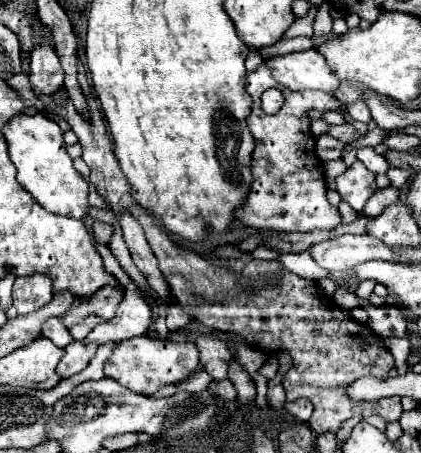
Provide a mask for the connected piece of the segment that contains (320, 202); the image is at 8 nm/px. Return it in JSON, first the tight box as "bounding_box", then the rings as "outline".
{"bounding_box":[233,64,345,232],"outline":[[[261,64],[255,72],[247,76],[247,92],[253,98],[253,108],[247,118],[249,130],[255,140],[255,150],[251,154],[251,174],[253,182],[249,194],[245,196],[243,208],[237,208],[233,218],[245,226],[257,230],[273,232],[313,232],[313,230],[333,230],[341,224],[341,214],[333,208],[327,198],[327,178],[321,160],[315,156],[315,140],[309,126],[309,110],[337,110],[343,112],[345,106],[335,100],[335,96],[325,92],[311,90],[309,96],[303,92],[293,92],[283,88],[285,104],[273,116],[261,110],[259,96],[267,88],[279,88],[279,82],[273,78],[271,68]]]}

